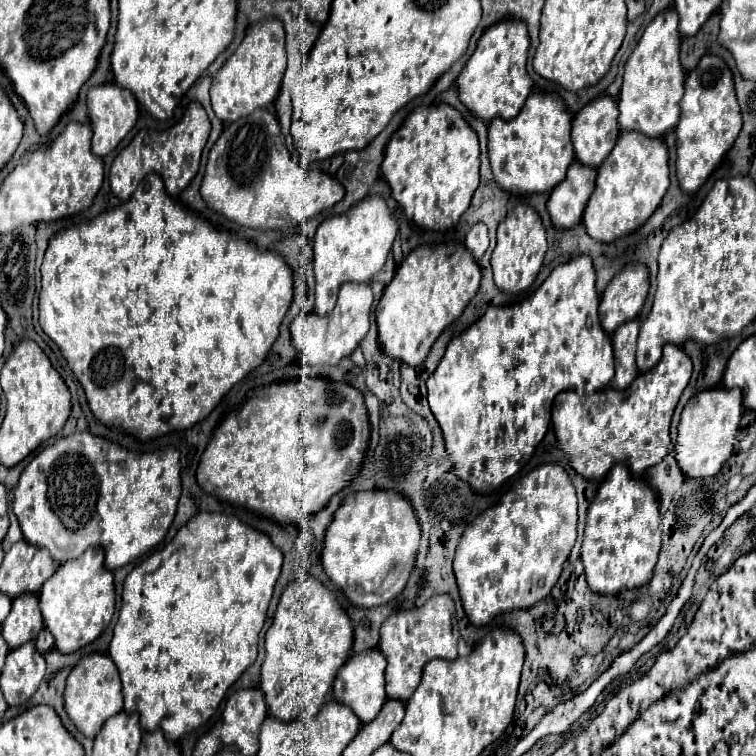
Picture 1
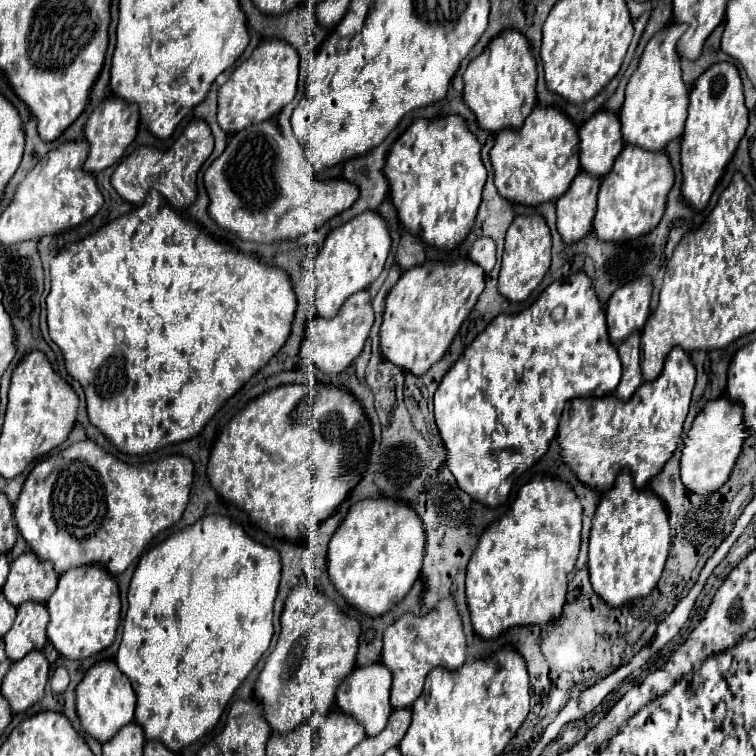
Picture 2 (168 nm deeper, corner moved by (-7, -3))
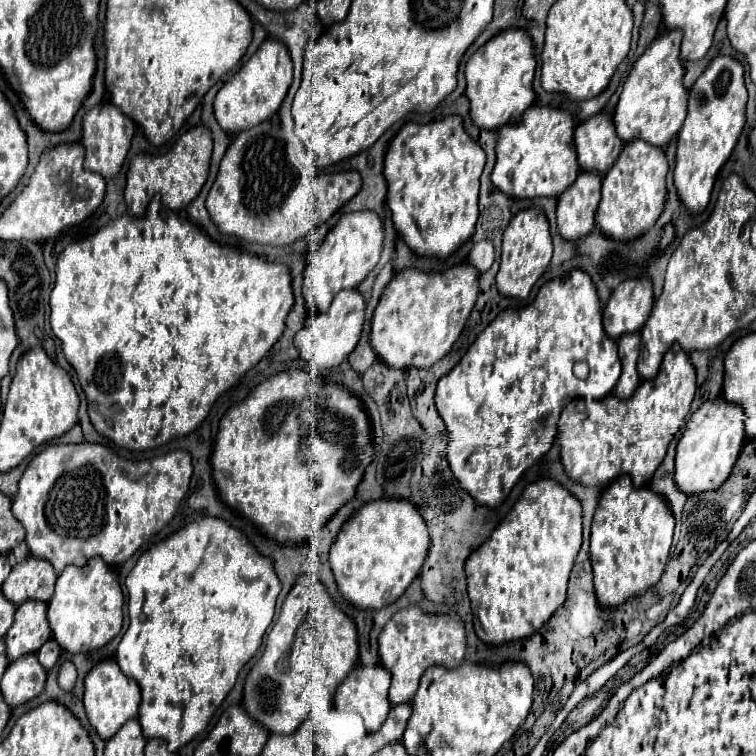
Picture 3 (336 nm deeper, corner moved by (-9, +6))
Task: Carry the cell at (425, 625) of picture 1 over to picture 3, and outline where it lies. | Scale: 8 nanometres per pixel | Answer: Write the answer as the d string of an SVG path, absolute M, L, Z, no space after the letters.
M405 607L391 617L379 633L379 661L391 673L391 705L409 703L419 687L419 679L431 665L455 669L463 663L467 651L465 627L457 615L431 615L419 607Z

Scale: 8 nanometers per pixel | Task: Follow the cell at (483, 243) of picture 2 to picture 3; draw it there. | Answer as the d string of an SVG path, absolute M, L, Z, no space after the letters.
M489 239L485 241L479 241L471 253L469 253L469 265L477 267L479 273L485 273L491 265L493 265L493 259L495 259L495 253L493 253L493 243Z

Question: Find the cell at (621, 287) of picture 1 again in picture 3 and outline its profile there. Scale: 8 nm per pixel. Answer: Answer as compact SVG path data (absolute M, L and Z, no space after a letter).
M627 279L613 289L603 309L603 327L611 339L629 331L639 331L649 319L653 307L653 289L649 279Z

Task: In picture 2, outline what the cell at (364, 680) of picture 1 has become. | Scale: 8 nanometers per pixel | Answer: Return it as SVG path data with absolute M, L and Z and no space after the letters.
M375 662L369 666L357 666L355 672L351 672L351 676L343 680L343 684L339 684L337 706L349 716L355 716L363 724L367 736L375 736L385 728L387 718L393 710L389 702L389 690L391 690L391 670L383 662Z

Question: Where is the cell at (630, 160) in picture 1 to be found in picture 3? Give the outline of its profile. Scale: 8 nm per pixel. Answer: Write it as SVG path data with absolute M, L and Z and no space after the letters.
M643 139L627 143L617 163L603 177L603 197L595 213L597 227L615 241L633 241L647 233L663 213L667 171L669 165L661 147L653 147Z

